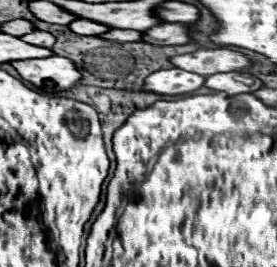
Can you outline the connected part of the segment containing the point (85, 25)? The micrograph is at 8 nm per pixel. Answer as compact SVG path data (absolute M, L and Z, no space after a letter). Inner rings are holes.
M75 18L69 24L69 28L71 28L71 32L75 32L79 36L99 36L99 34L103 34L103 32L109 30L109 28L103 28L99 24L91 24L89 20L79 20L79 18Z

